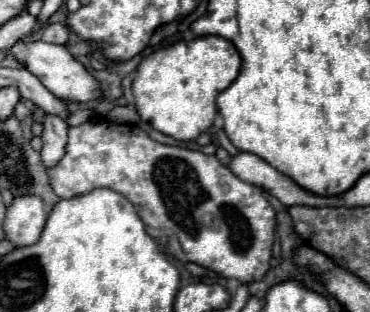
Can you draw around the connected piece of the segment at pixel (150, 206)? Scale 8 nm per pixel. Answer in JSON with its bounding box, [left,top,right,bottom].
[48,120,276,284]

